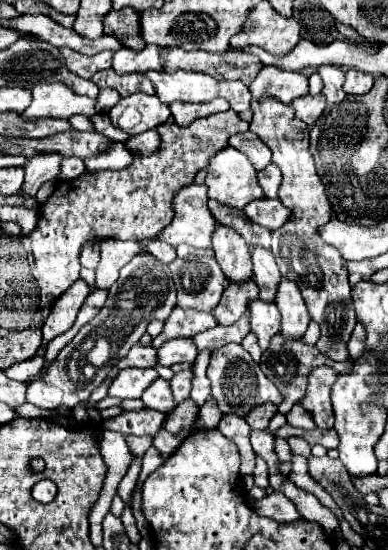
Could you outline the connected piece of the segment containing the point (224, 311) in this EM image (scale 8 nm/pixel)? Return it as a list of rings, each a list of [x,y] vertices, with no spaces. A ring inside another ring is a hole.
[[[245,280],[239,284],[229,282],[217,308],[213,310],[217,322],[225,324],[225,326],[237,322],[247,310],[247,300],[257,298],[257,294],[259,294],[259,290],[257,290],[257,284],[253,280]]]

